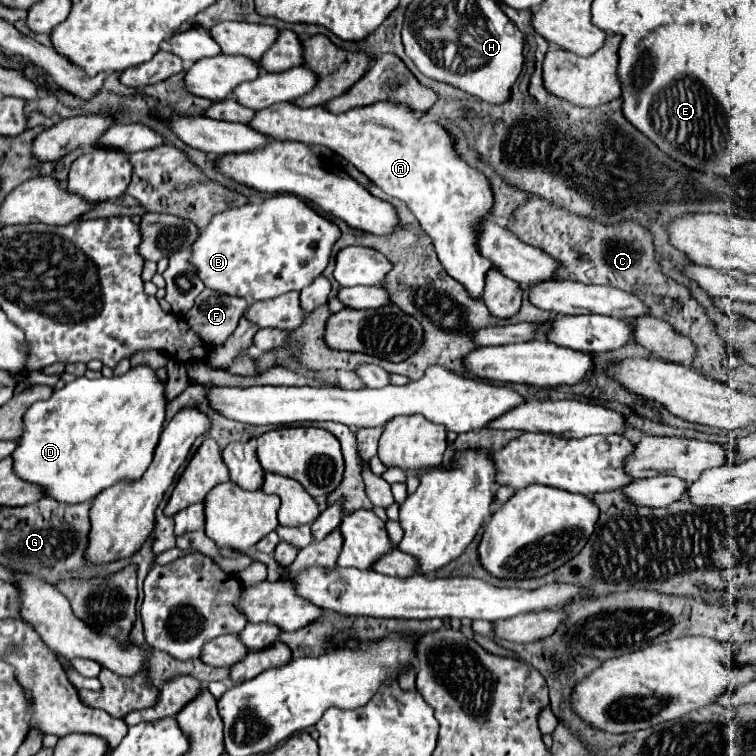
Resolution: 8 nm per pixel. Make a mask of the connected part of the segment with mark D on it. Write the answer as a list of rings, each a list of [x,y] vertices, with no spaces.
[[[146,365],[130,369],[122,377],[100,377],[94,381],[78,377],[64,389],[54,391],[48,401],[34,403],[26,411],[18,447],[12,451],[14,473],[22,481],[38,485],[46,497],[58,503],[74,505],[90,501],[120,481],[134,483],[142,477],[148,463],[152,461],[156,439],[164,429],[164,413],[164,381],[160,381],[156,373]]]

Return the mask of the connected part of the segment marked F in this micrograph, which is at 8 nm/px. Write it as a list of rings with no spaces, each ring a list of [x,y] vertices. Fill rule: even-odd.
[[[204,289],[194,307],[186,313],[190,329],[208,345],[222,345],[238,327],[248,303],[240,297],[230,297],[212,289]]]

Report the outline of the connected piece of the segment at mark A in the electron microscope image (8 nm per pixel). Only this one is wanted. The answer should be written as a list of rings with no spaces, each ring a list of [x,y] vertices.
[[[274,103],[272,107],[260,109],[254,113],[254,117],[248,121],[248,127],[254,131],[280,141],[298,141],[304,145],[322,145],[332,149],[336,155],[350,161],[358,171],[362,171],[374,185],[378,185],[384,193],[402,199],[408,209],[416,215],[422,229],[432,237],[432,243],[436,247],[436,255],[444,267],[444,271],[464,285],[468,295],[472,299],[480,299],[484,291],[484,279],[488,269],[492,267],[488,259],[480,259],[480,253],[476,251],[476,223],[484,217],[488,217],[488,211],[492,207],[492,191],[488,185],[488,179],[480,175],[478,171],[470,169],[454,151],[450,135],[438,125],[438,121],[428,119],[424,115],[424,123],[414,117],[414,111],[408,111],[408,107],[396,107],[396,103],[374,103],[372,107],[356,107],[352,111],[334,115],[326,111],[324,107],[310,107],[300,109],[292,103]]]

